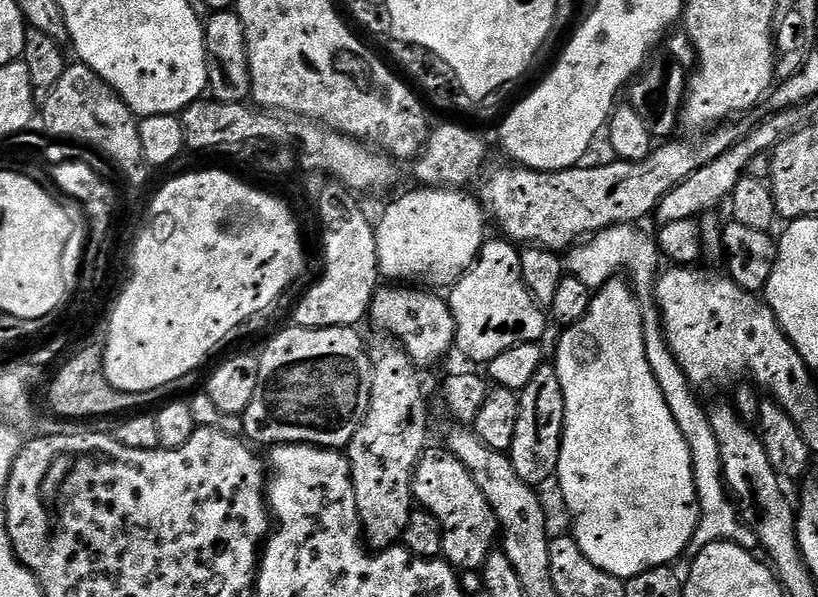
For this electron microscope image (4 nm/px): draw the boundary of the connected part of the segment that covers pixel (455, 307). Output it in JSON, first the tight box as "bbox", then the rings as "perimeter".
{"bbox":[450,239,546,366],"perimeter":[[[489,239],[481,246],[471,268],[450,289],[450,307],[456,323],[455,347],[480,366],[498,358],[510,346],[540,342],[544,336],[546,312],[532,299],[524,284],[517,245],[499,239]]]}

